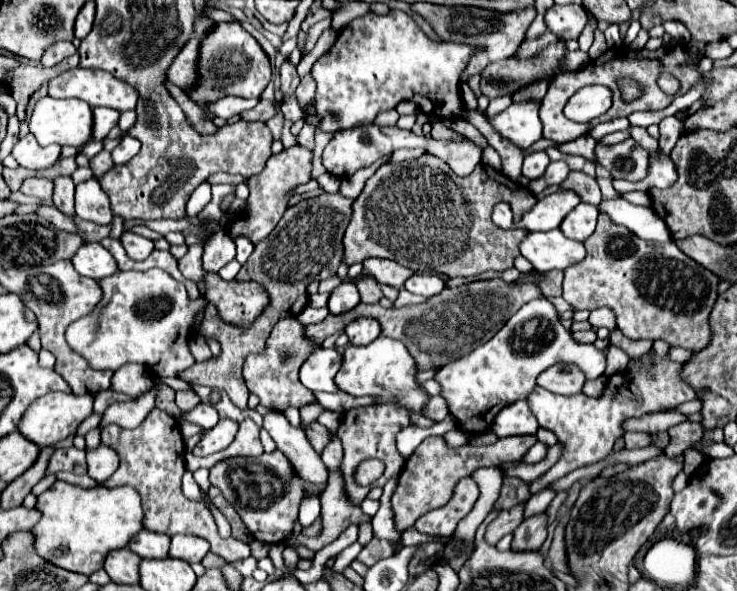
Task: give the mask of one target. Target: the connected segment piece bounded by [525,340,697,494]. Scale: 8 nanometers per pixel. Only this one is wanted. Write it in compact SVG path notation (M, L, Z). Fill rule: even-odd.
M655 340L653 342L653 352L657 356L655 358L655 368L653 370L641 370L641 368L631 366L631 362L629 362L627 372L625 374L615 374L611 378L611 382L607 384L605 394L601 394L599 398L589 398L585 394L559 396L559 394L553 394L553 392L549 392L541 386L537 386L529 394L529 398L525 398L533 415L537 418L539 426L553 431L558 438L558 442L565 446L557 464L554 464L537 480L529 482L529 492L531 494L547 488L549 484L557 482L559 478L563 478L565 474L579 468L579 466L586 466L603 460L611 452L613 442L619 436L623 436L621 422L625 418L643 416L643 414L651 414L651 412L661 412L665 408L673 408L681 402L697 398L695 390L679 378L681 364L669 362L665 358L667 350L669 350L667 342Z

